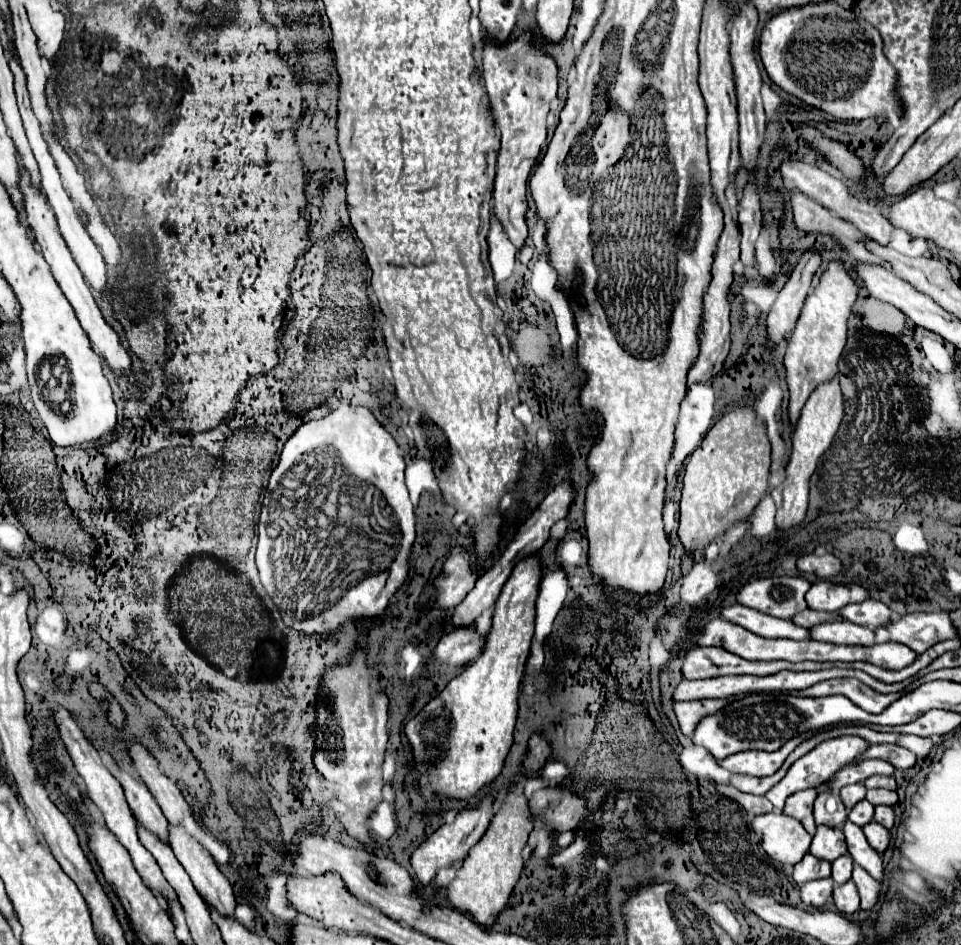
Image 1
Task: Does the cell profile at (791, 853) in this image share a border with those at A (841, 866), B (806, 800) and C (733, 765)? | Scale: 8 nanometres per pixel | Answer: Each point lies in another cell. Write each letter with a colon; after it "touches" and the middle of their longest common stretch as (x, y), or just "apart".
A: apart
B: touches (799, 822)
C: apart

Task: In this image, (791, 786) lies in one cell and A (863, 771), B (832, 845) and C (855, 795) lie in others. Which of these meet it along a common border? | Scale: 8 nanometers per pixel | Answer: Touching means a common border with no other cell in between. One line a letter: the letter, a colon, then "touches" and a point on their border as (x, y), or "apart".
A: touches (841, 768)
B: apart
C: apart

